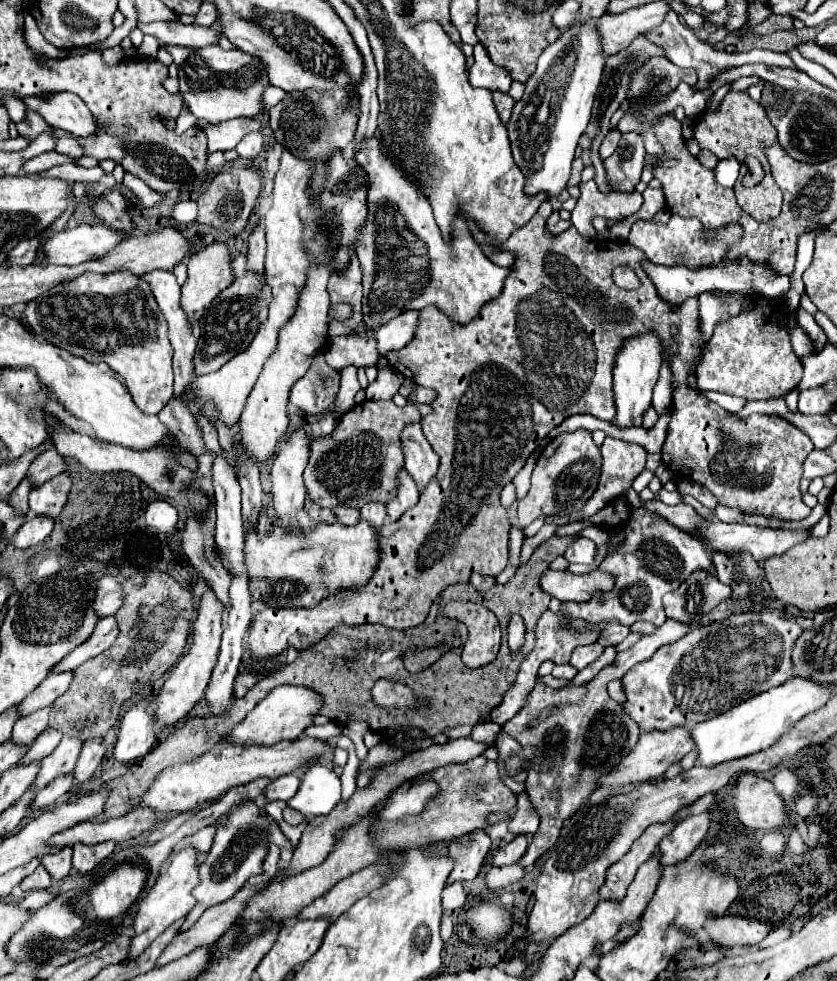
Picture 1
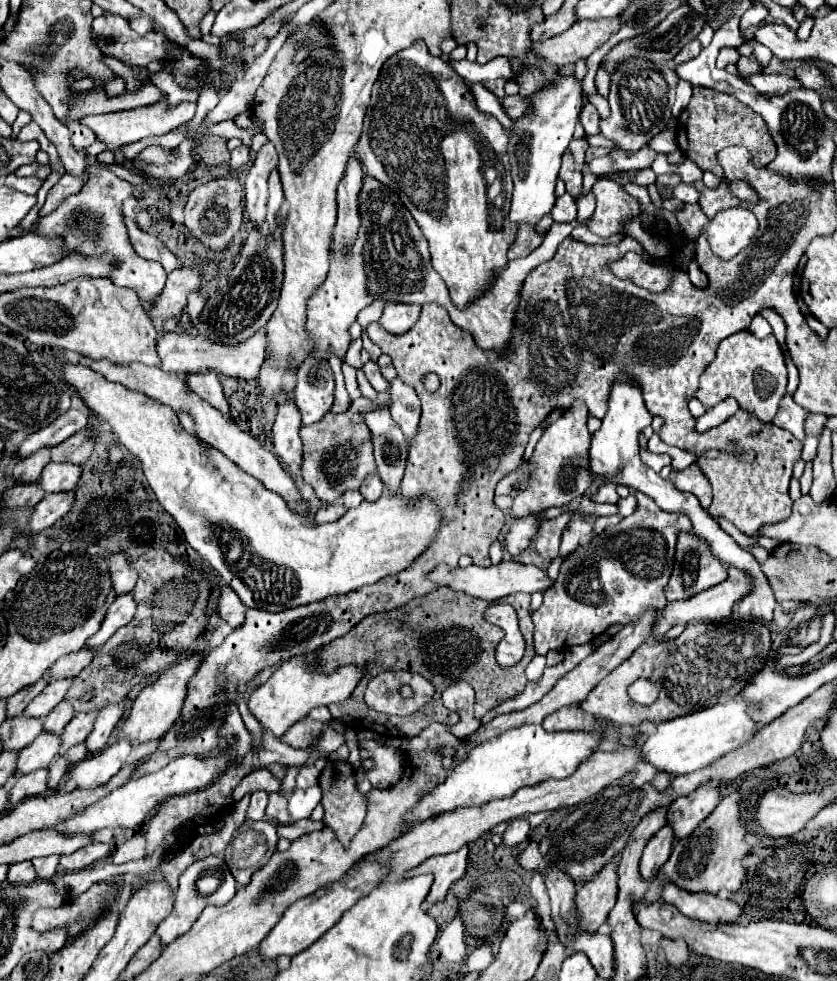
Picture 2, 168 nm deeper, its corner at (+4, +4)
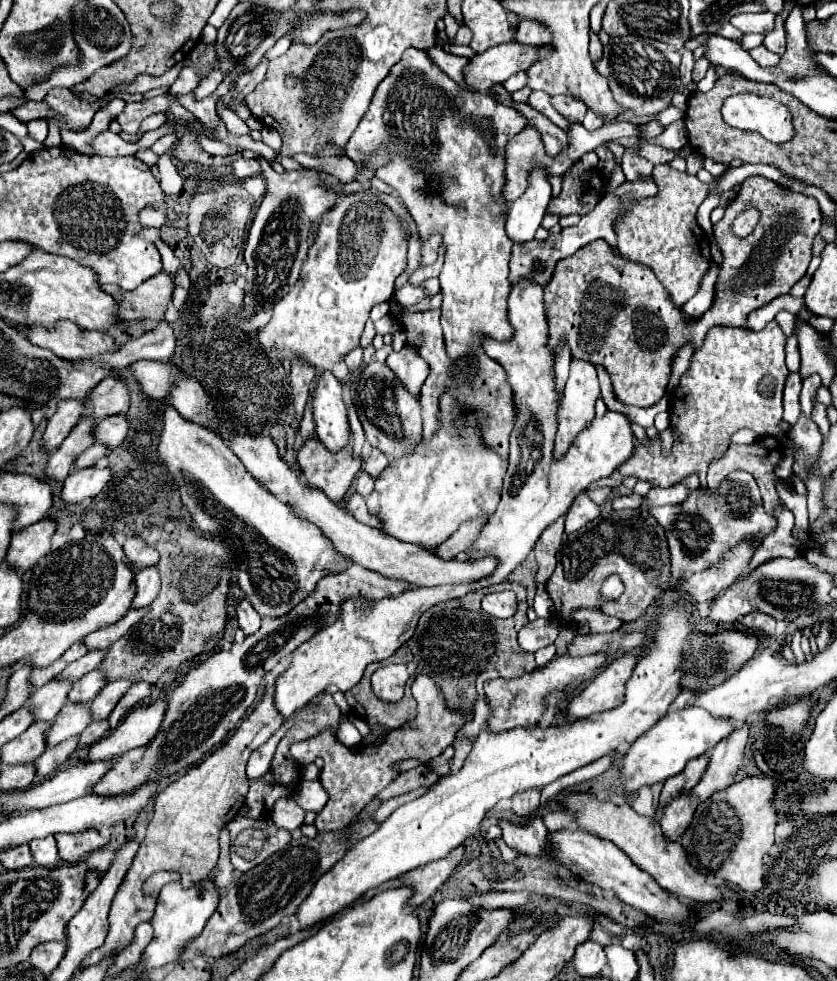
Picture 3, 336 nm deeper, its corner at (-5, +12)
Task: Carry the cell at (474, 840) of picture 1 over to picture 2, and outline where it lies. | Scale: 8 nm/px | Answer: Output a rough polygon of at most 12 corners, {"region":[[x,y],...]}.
{"region":[[468,847],[434,855],[404,879],[434,875],[426,903],[446,897],[450,883],[466,873]]}

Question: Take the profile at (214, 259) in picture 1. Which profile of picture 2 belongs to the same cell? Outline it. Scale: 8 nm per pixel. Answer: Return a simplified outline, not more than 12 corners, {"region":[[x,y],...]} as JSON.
{"region":[[198,269],[168,273],[160,297],[144,305],[148,317],[178,317],[190,291],[198,291]]}

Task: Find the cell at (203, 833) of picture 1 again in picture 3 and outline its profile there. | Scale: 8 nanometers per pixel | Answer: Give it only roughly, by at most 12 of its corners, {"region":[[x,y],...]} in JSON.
{"region":[[299,781],[293,799],[305,811],[321,811],[327,793],[319,781]]}

